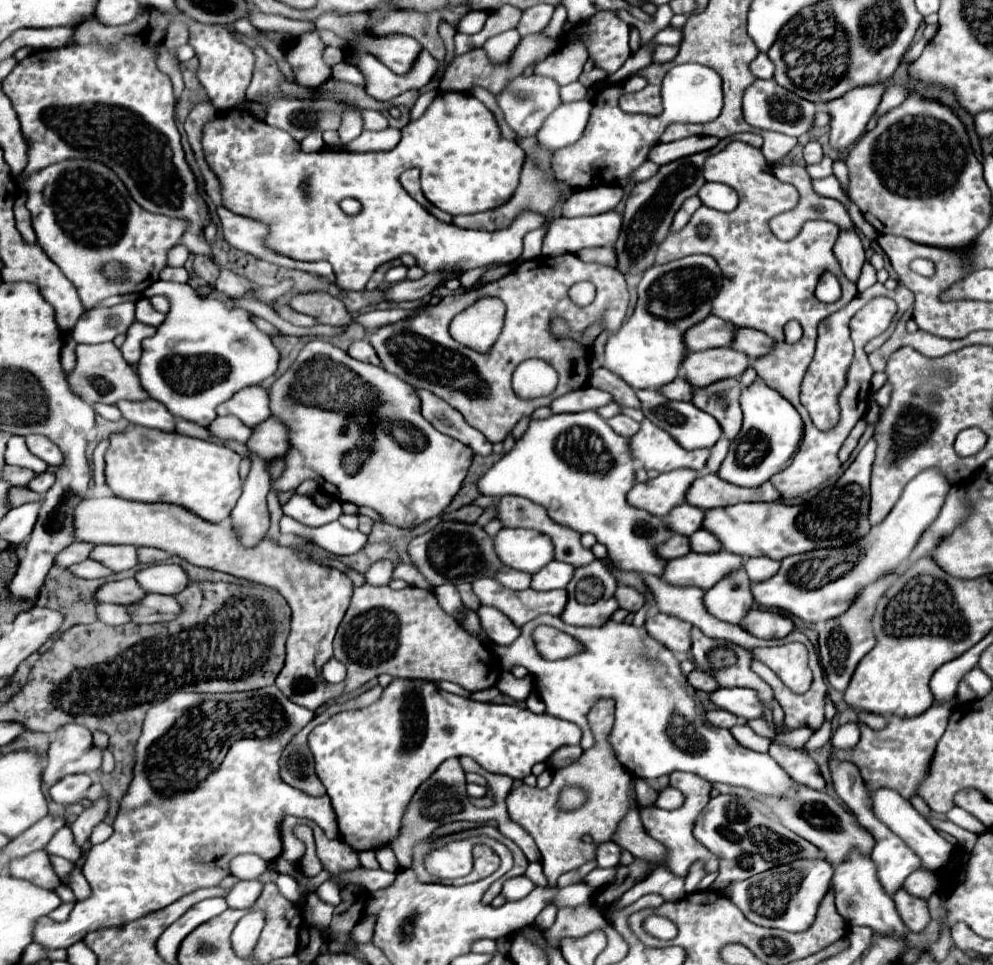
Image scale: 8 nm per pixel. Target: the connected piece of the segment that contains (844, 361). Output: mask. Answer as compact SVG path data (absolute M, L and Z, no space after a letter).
M876 283L876 285L872 285L870 289L866 289L864 293L858 293L844 309L832 313L832 315L830 315L828 319L824 319L824 321L820 323L820 327L818 327L818 347L816 347L816 355L814 355L814 361L810 363L806 375L804 375L800 397L802 397L802 405L808 409L814 425L816 425L818 429L822 429L822 431L832 429L832 427L836 425L836 421L838 421L838 405L836 405L836 401L838 401L838 393L840 393L840 391L844 389L844 385L846 385L846 371L848 371L848 367L850 367L852 353L854 353L848 323L850 323L850 319L854 317L854 313L856 313L858 309L862 309L862 307L864 307L870 299L874 299L874 297L890 297L890 299L894 299L896 305L898 305L898 311L896 311L894 321L890 323L888 331L884 331L880 337L876 337L876 339L872 339L870 343L866 343L866 353L876 351L876 349L878 349L880 345L884 345L884 341L892 335L898 319L914 305L914 293L912 293L910 289L906 289L906 287L902 287L902 285L896 287L894 291L888 291L882 283Z

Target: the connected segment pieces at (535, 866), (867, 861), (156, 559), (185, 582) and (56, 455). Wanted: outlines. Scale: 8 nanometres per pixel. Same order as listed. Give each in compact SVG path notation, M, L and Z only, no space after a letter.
M530 863L528 869L526 869L526 875L528 875L536 885L540 885L540 887L546 885L546 877L544 877L544 873L542 873L542 865L540 865L540 863Z
M852 849L852 853L848 853L846 861L836 867L834 879L832 879L832 889L834 889L834 897L836 897L836 909L846 919L848 925L866 925L866 927L872 927L876 933L890 935L890 937L906 935L904 923L894 907L892 897L888 893L884 893L884 887L880 885L880 881L876 877L876 865L872 865L870 855L864 855L858 849Z
M140 547L138 549L138 557L140 557L140 563L160 563L160 561L166 561L170 555L166 551L160 551L160 549L152 549L152 547Z
M152 565L140 573L136 573L136 581L148 593L166 593L176 595L190 585L186 571L180 565Z
M28 435L26 445L36 457L44 459L48 465L62 465L62 453L60 453L58 445L48 441L48 437L44 437L44 435Z

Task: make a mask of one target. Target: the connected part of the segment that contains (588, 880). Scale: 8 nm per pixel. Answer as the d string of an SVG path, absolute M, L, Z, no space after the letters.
M596 867L585 877L584 883L594 889L600 889L614 880L616 872L615 867L606 869Z

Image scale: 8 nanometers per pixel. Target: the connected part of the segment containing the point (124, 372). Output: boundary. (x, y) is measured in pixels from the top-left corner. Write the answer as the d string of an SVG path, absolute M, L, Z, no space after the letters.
M112 343L78 345L76 357L78 357L78 363L76 363L76 369L72 373L68 373L68 383L74 389L74 393L84 397L84 401L88 401L90 405L94 405L94 403L114 405L120 399L132 399L132 401L148 399L148 393L142 389L138 375L124 361L122 353Z

